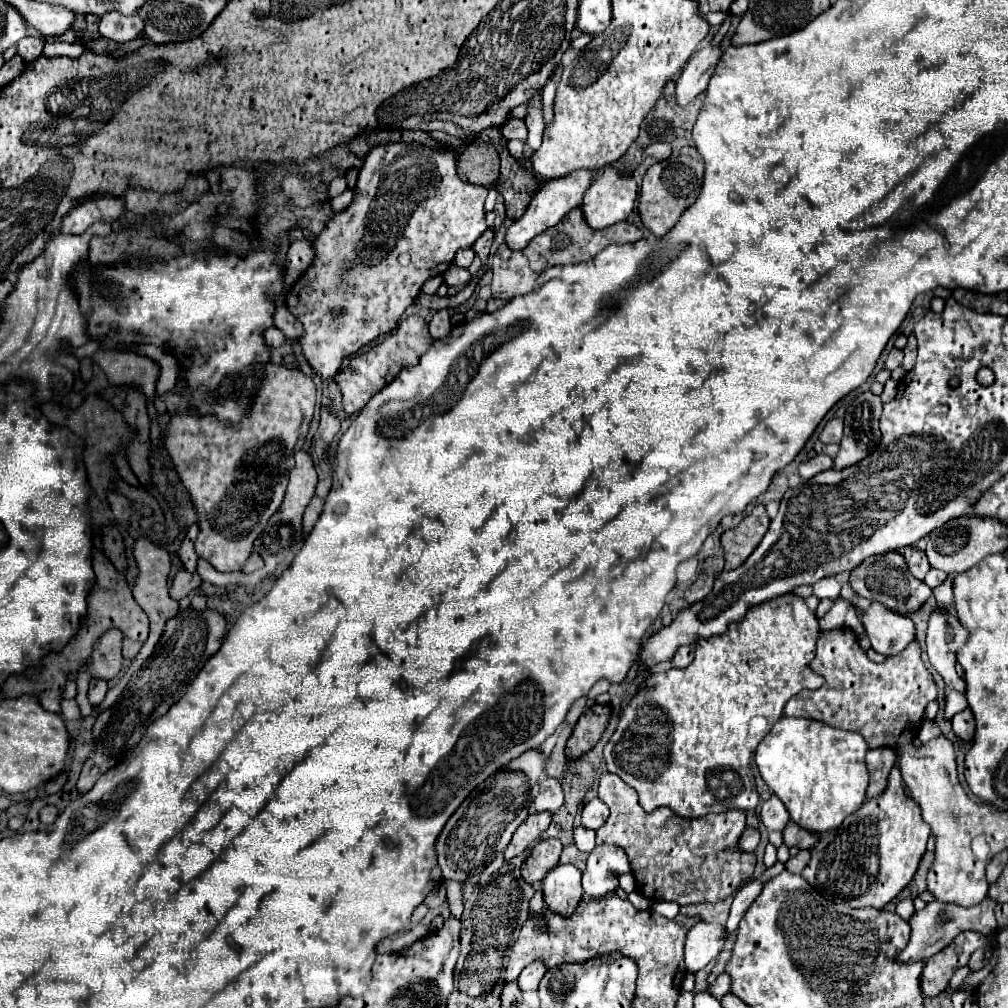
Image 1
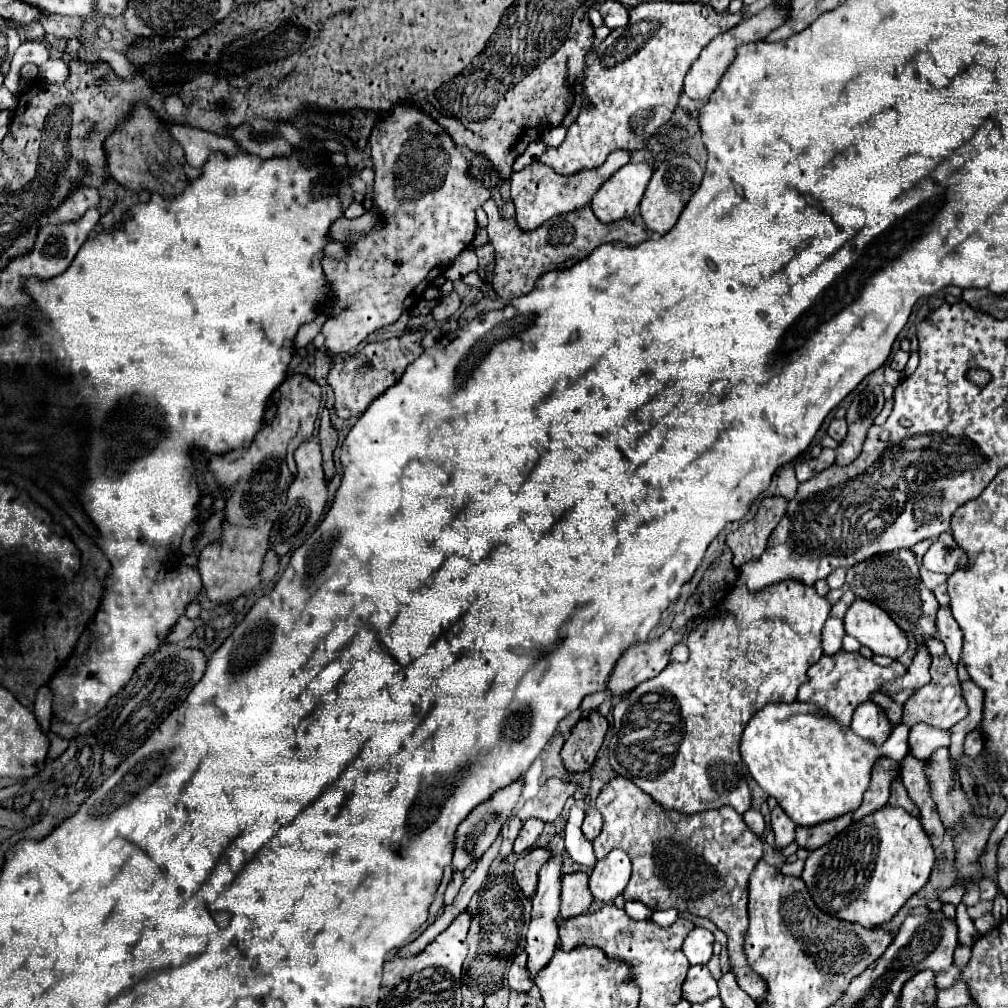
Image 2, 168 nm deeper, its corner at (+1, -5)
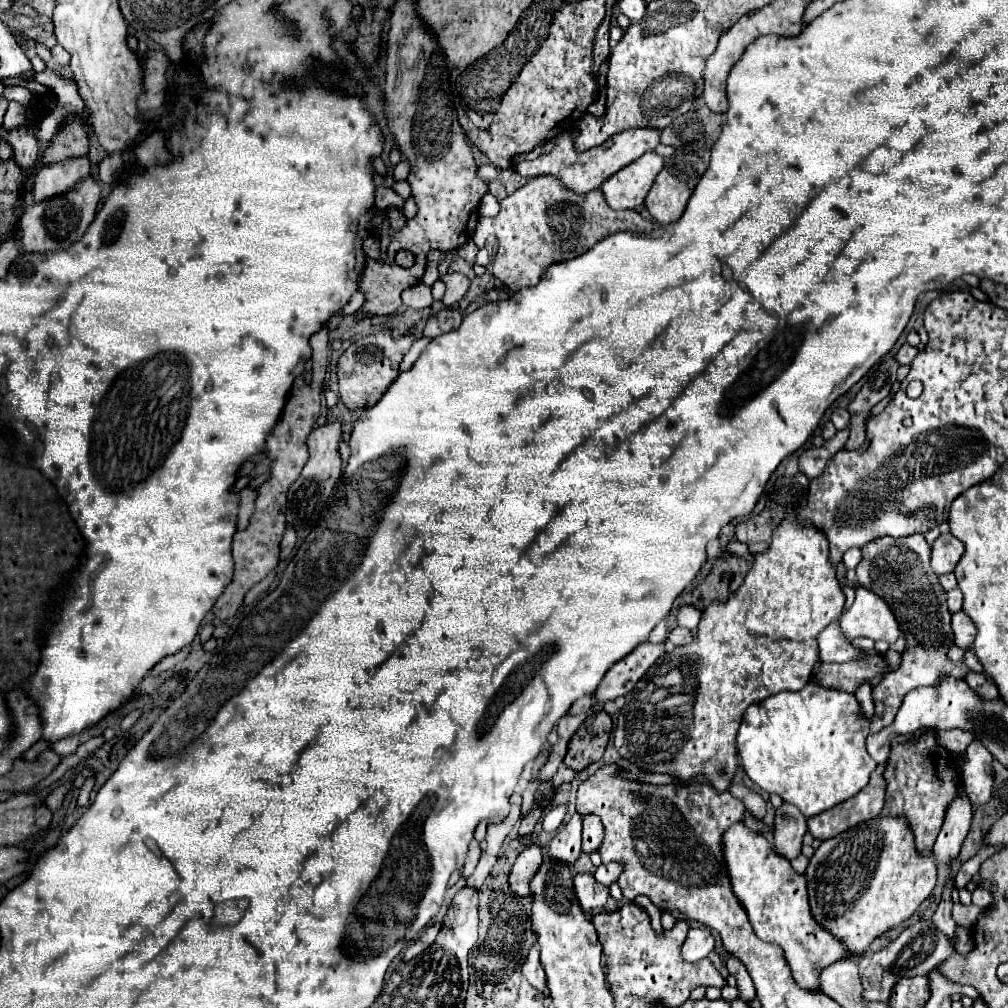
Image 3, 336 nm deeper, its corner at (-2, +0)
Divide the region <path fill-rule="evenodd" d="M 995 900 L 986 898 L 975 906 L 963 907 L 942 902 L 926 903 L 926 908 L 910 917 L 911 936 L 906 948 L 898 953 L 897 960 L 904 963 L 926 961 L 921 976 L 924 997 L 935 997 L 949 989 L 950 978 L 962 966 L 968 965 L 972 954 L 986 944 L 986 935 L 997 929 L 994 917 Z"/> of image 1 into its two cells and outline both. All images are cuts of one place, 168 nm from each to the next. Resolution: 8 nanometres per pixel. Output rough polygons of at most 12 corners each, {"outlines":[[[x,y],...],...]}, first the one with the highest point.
{"outlines":[[[995,900],[942,902],[910,917],[897,960],[927,961],[961,932],[997,929]],[[961,932],[927,959],[923,996],[949,989],[954,972],[985,944],[980,932]]]}

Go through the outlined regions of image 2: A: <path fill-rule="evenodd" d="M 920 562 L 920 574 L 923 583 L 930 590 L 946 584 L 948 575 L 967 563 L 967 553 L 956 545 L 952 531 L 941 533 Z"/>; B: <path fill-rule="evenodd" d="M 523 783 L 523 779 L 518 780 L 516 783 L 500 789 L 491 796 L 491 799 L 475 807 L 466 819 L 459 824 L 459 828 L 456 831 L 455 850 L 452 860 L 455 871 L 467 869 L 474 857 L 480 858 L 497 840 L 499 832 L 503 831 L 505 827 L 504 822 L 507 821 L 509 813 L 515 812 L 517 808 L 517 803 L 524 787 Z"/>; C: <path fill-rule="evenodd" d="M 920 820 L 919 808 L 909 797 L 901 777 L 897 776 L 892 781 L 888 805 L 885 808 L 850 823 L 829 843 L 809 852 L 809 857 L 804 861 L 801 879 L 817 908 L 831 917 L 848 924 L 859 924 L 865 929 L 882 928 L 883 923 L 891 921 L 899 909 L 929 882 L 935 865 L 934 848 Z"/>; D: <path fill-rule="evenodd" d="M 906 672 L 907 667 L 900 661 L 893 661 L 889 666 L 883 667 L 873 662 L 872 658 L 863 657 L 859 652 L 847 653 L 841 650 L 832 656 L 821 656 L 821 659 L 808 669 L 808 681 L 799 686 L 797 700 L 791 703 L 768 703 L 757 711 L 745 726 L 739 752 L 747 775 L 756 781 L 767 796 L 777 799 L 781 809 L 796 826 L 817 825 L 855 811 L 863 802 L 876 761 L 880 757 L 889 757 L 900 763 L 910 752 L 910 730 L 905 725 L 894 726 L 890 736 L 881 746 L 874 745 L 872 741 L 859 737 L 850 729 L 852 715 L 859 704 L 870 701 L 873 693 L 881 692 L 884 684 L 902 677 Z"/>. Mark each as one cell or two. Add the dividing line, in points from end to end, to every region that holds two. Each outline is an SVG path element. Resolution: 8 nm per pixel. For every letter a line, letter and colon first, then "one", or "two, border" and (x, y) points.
A: two, border (921, 566), (934, 572), (942, 572), (947, 576)
B: one
C: two, border (888, 805), (900, 806), (919, 820)
D: two, border (797, 700), (818, 704), (839, 725), (849, 728)

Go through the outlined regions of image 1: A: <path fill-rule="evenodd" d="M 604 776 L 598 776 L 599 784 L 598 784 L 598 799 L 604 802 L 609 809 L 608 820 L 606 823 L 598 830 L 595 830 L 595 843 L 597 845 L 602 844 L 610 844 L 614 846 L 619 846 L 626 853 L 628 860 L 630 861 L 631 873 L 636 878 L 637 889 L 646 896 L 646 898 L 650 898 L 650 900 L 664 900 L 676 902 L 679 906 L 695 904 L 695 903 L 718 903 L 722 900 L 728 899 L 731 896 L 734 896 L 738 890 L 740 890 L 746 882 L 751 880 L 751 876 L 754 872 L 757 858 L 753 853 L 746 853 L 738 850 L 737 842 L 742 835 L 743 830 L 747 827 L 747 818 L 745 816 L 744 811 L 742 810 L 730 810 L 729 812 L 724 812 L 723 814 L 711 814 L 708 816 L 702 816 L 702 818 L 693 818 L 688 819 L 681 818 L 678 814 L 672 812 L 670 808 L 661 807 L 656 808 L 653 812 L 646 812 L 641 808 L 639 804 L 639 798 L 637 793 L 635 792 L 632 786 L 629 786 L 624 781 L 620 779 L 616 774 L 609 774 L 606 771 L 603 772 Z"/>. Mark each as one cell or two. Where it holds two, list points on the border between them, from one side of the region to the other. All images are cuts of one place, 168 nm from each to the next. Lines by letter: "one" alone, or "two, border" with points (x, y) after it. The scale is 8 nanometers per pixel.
A: one

